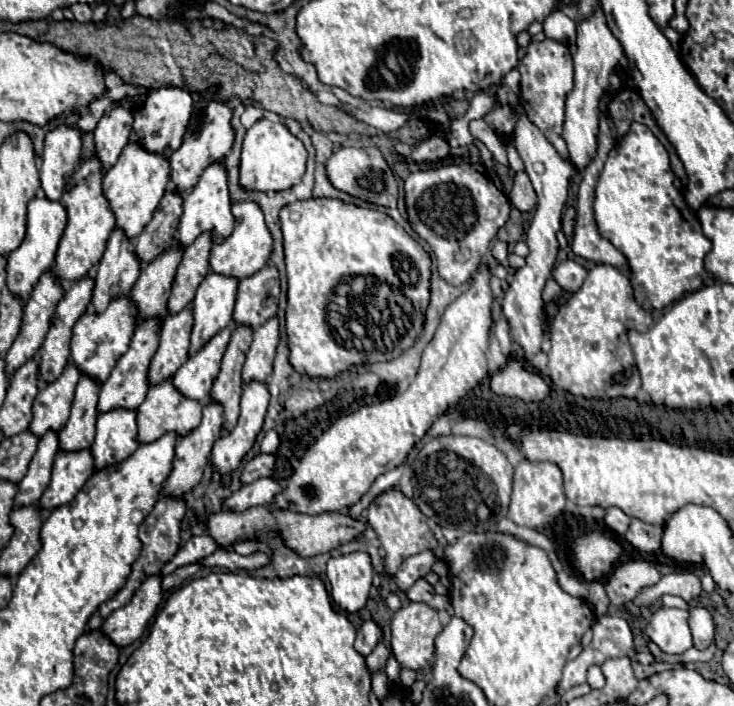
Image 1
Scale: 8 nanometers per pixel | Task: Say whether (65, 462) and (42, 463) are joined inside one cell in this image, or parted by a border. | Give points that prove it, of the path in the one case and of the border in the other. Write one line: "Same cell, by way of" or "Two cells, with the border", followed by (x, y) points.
Two cells, with the border (38, 504), (41, 496), (43, 496), (43, 492), (49, 486), (53, 464), (55, 463), (56, 455), (60, 451)

